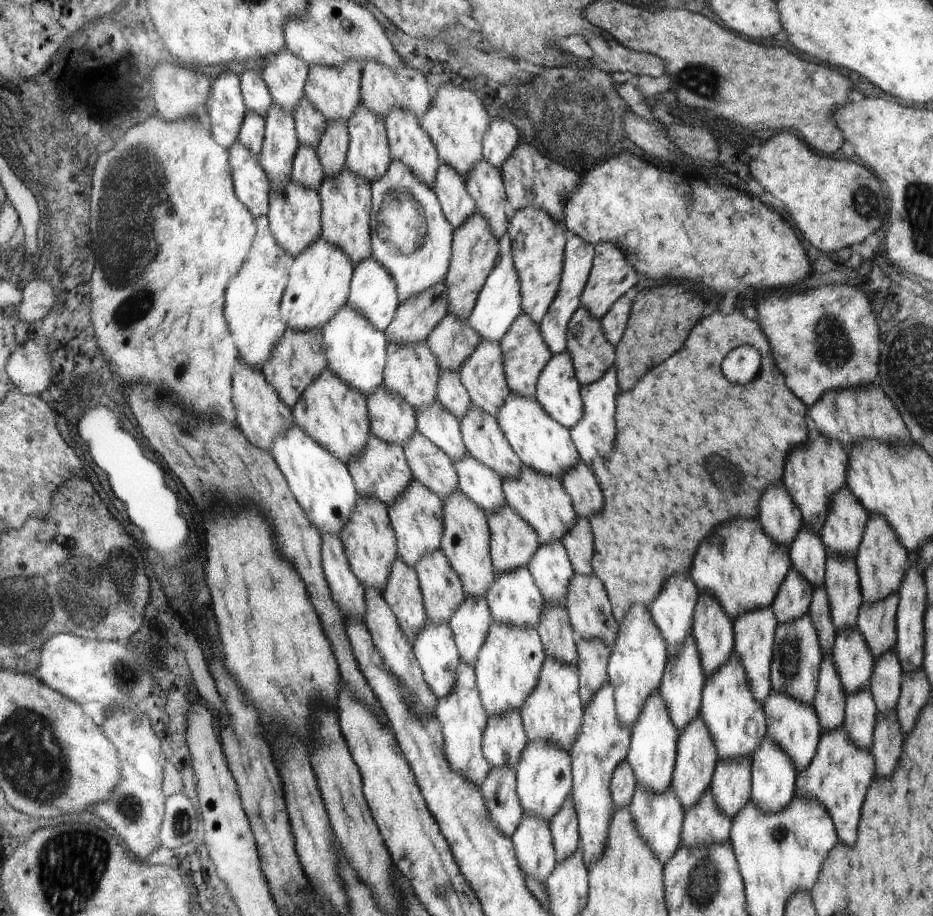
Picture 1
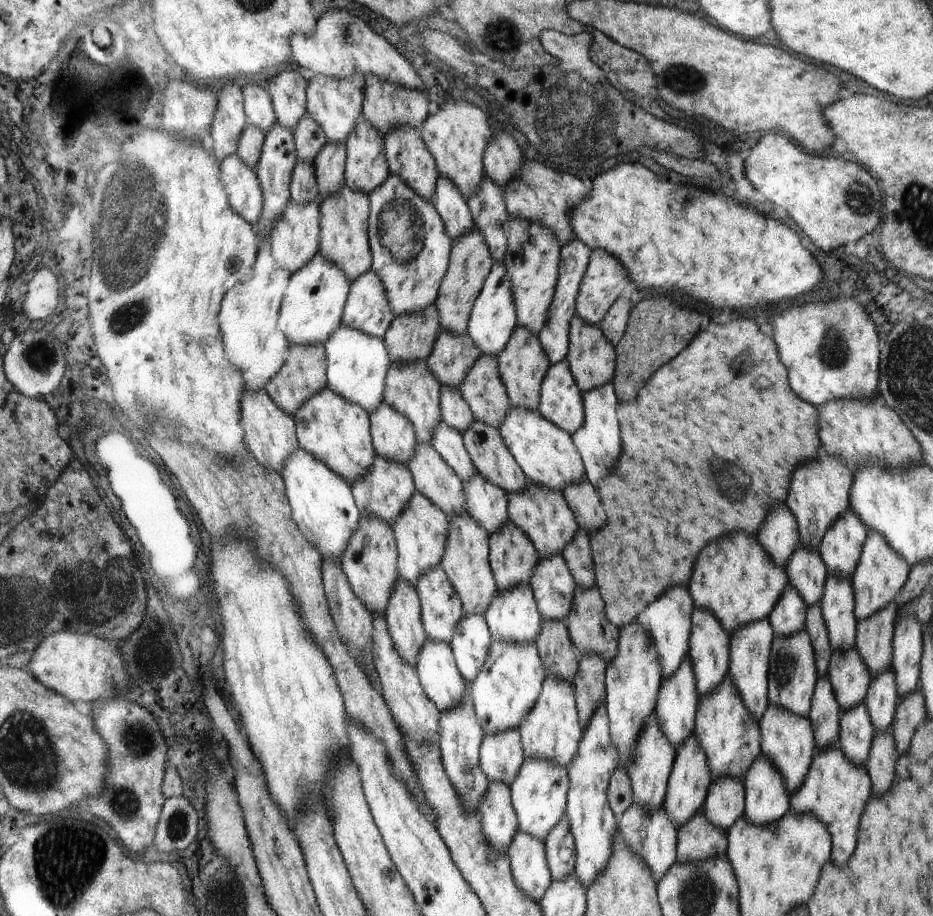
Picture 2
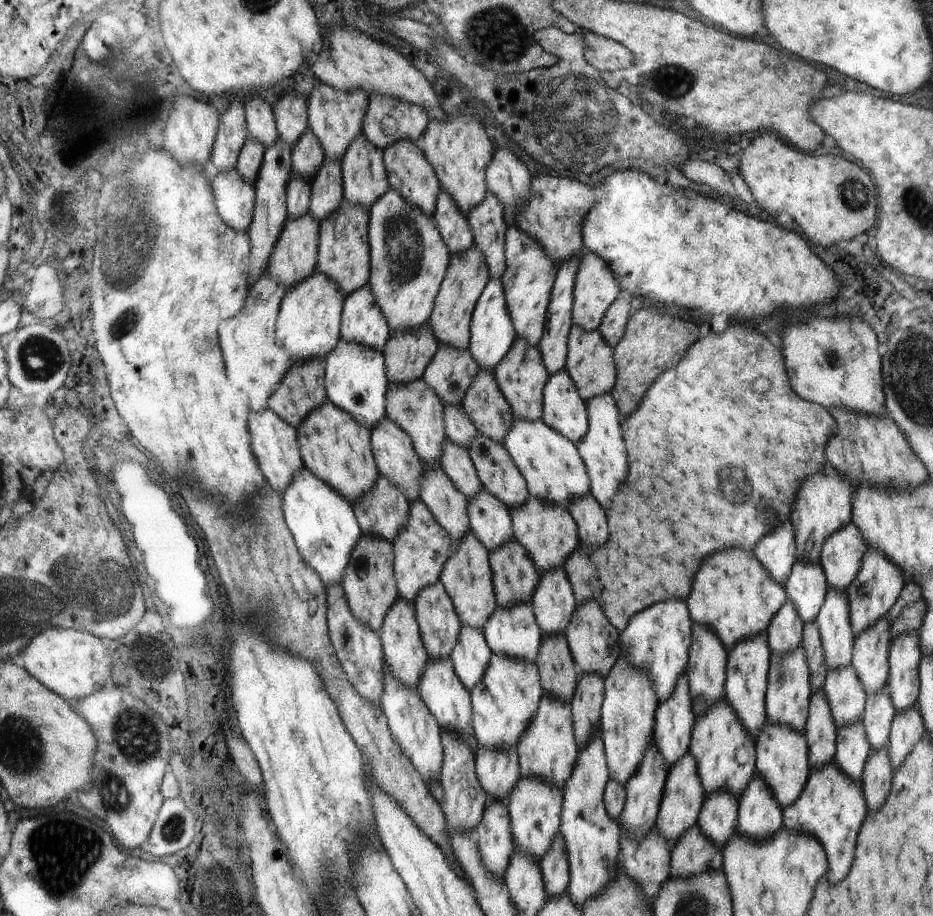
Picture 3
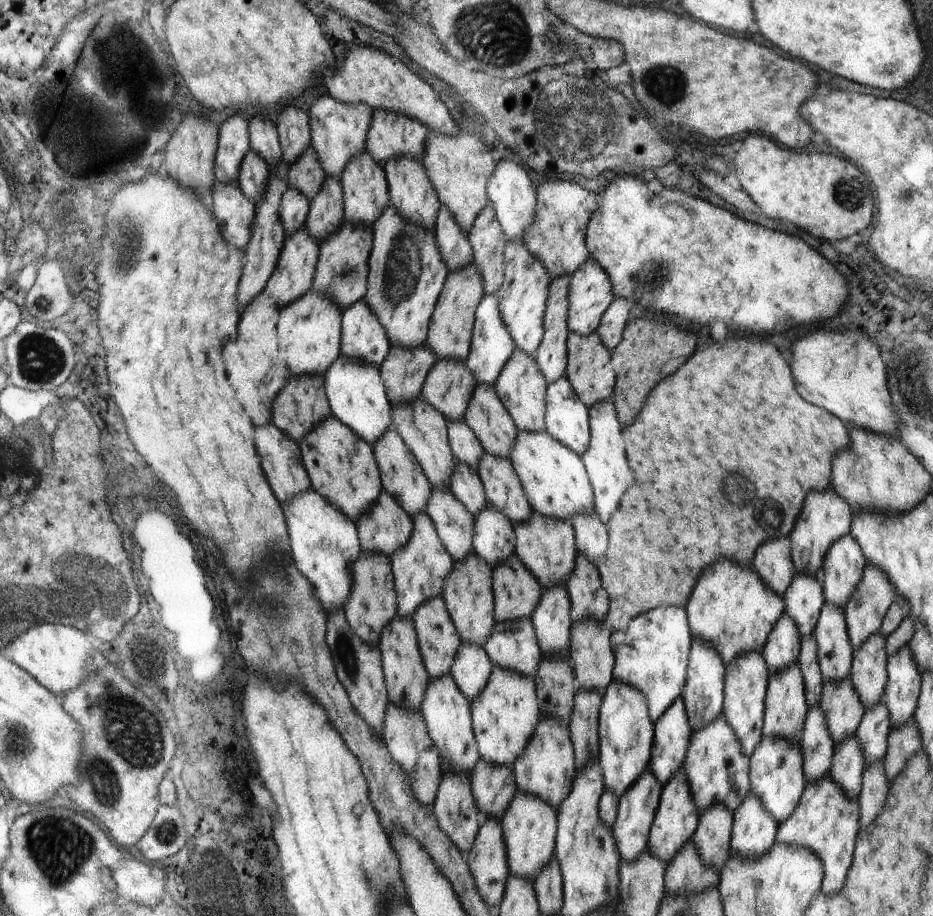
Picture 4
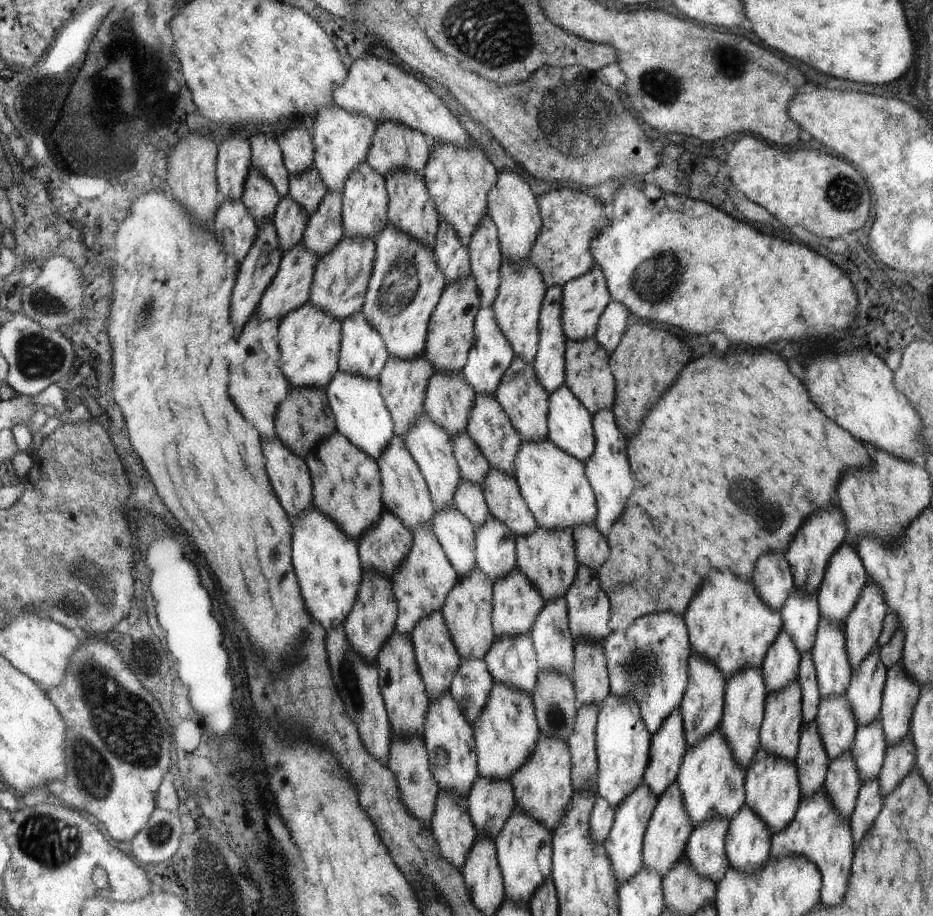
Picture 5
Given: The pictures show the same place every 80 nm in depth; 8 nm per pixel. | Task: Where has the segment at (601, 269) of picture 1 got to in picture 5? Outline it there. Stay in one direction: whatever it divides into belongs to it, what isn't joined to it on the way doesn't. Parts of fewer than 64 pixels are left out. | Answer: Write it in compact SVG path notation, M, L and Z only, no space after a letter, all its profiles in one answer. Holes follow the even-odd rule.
M598 265L586 275L563 284L563 324L565 335L575 341L592 339L610 300L607 280Z

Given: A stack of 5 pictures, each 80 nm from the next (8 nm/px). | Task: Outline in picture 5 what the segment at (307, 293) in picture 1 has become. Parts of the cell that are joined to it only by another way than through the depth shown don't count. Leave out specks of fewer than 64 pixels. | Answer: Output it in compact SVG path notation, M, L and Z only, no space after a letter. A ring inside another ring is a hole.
M308 302L279 320L280 366L292 387L322 387L339 370L342 322Z

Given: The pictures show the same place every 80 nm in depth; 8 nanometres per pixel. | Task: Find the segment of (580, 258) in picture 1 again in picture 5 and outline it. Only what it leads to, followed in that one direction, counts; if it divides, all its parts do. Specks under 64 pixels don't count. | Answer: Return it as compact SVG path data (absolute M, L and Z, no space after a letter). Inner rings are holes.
M563 285L547 287L540 315L540 344L532 363L549 396L566 382L567 336L563 324Z

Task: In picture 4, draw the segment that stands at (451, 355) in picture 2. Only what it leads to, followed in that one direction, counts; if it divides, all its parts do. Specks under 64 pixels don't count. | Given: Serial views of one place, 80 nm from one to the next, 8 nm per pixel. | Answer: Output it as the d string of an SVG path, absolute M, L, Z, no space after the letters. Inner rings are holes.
M438 359L426 375L422 394L424 399L451 422L463 419L476 383L466 362Z

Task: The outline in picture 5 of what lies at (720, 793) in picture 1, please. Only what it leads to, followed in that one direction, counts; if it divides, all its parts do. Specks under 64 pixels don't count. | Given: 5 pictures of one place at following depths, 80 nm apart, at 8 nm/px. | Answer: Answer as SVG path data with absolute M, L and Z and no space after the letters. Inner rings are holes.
M714 815L696 826L687 844L686 858L702 876L710 877L716 884L731 867L726 851L725 840L729 827L726 817Z

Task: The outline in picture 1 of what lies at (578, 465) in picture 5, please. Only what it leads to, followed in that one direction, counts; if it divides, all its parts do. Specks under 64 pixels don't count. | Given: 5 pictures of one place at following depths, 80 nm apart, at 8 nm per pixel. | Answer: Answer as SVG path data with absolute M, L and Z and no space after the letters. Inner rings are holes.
M510 393L495 417L506 440L524 467L562 478L563 472L580 459L570 430L553 419L534 397Z

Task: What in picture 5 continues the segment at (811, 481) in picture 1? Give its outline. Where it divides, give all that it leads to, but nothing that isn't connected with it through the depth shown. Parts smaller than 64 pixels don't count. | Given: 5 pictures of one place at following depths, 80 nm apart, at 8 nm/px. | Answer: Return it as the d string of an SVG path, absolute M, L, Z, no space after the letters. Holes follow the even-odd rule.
M830 508L830 510L818 510L808 518L808 524L800 528L798 536L792 540L792 544L786 548L786 558L791 568L796 589L804 589L809 593L816 593L822 582L830 557L837 548L842 546L846 532L847 522L842 518L842 512Z

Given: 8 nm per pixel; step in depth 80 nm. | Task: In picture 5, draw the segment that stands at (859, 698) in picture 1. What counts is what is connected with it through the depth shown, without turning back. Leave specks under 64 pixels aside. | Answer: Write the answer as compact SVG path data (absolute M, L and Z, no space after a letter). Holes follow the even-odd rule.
M848 751L829 762L822 789L831 798L833 805L850 818L862 783L854 757Z

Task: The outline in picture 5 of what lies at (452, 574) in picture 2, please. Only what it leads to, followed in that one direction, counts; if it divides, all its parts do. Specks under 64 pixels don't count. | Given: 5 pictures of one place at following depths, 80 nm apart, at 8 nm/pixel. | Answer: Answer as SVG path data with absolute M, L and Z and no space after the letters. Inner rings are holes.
M477 566L462 577L448 594L446 604L441 608L453 643L462 659L476 657L484 659L492 643L496 641L492 612L494 612L494 582Z

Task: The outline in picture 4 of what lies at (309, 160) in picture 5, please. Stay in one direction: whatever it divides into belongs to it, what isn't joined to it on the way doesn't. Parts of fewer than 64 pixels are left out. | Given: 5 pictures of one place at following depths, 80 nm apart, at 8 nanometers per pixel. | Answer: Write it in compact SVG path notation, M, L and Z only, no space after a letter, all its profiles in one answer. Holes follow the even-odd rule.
M285 108L276 120L282 156L288 164L295 161L311 144L309 116L299 108Z

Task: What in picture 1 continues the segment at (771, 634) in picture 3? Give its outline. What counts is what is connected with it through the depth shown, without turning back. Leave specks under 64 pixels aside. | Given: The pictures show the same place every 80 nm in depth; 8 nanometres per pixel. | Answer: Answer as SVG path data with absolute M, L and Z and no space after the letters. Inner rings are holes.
M791 567L771 606L779 622L790 622L808 613L812 597L810 582L804 580L796 568Z

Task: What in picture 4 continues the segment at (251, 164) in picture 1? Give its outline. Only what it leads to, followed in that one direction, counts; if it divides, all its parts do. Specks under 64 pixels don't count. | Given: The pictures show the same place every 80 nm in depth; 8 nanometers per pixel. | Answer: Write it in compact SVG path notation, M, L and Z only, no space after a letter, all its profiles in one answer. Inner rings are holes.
M215 180L209 205L219 221L223 239L244 249L252 232L255 204L242 192L238 184Z

